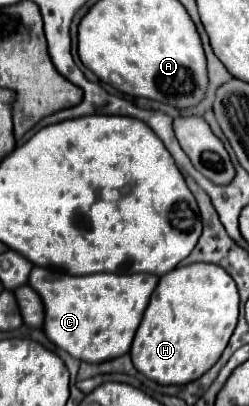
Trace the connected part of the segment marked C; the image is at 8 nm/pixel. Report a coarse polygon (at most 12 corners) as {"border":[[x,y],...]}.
{"border":[[33,267],[47,339],[75,359],[129,351],[157,277]]}

